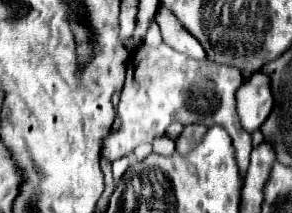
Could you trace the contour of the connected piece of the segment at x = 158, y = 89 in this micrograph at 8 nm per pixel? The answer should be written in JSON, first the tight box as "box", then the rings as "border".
{"box":[102,45,252,177],"border":[[[142,45],[128,59],[126,65],[126,83],[118,105],[122,129],[118,133],[110,133],[104,139],[102,157],[114,161],[118,157],[132,155],[134,147],[142,143],[152,143],[152,139],[164,135],[166,127],[174,121],[182,125],[190,125],[190,123],[202,123],[206,127],[220,125],[232,137],[236,149],[236,161],[244,177],[252,151],[252,141],[250,135],[242,129],[236,115],[234,93],[242,83],[244,78],[236,67],[218,65],[208,59],[196,61],[182,53],[176,53],[166,45],[160,45],[156,49]]]}

